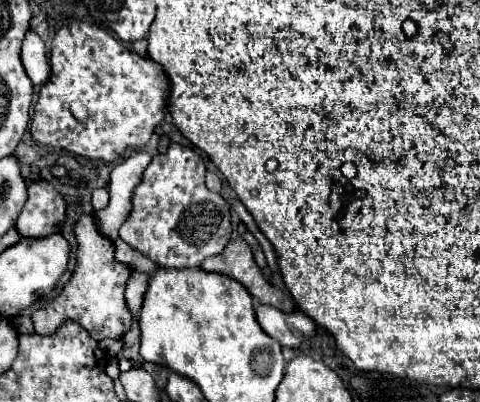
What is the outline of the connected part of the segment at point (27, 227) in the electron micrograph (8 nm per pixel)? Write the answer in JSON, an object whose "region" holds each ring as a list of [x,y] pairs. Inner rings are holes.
{"region":[[[49,181],[29,185],[29,199],[17,217],[17,231],[23,237],[45,237],[59,233],[65,221],[65,199]]]}

